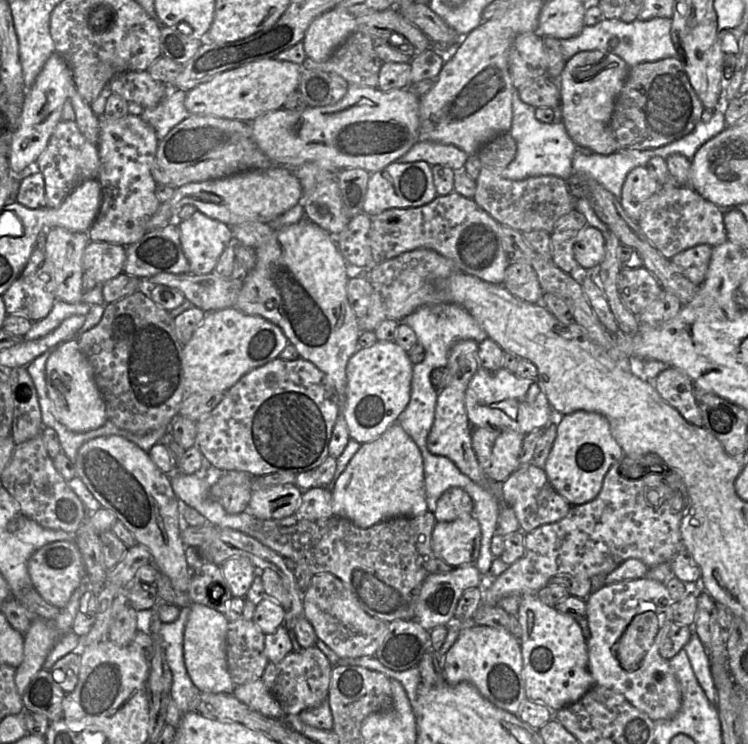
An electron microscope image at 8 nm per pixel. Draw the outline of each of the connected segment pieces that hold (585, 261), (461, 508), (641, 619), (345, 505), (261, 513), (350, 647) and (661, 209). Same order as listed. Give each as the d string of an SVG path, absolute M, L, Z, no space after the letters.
M586 225L577 235L573 245L576 262L585 270L598 267L605 254L605 239L603 233Z
M450 487L439 497L434 515L438 522L473 515L473 500L461 487Z
M653 612L636 615L618 641L616 658L626 671L635 671L643 663L659 634Z
M397 421L375 440L361 444L335 482L332 491L332 510L333 515L346 518L360 528L368 528L393 517L417 516L428 510L421 451Z
M296 484L255 488L247 511L262 521L289 517L295 513L302 493Z
M331 573L313 575L304 593L304 612L317 638L340 659L375 656L390 622L375 618L364 611L343 582Z
M662 184L643 205L637 222L650 243L666 259L697 245L715 247L727 240L724 213L689 186Z

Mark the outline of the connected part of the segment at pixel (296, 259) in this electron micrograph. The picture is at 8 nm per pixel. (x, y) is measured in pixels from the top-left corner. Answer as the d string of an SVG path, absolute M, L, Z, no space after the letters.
M307 218L274 231L265 243L255 249L255 252L256 264L243 280L233 307L245 314L260 316L277 325L289 343L296 348L299 358L310 361L326 374L338 395L338 416L328 445L329 456L337 459L350 440L344 418L346 365L358 349L358 337L361 334L358 318L348 302L347 263L338 249L335 237Z

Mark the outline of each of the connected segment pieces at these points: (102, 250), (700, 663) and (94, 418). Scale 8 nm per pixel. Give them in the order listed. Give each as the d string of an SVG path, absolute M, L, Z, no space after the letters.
M90 241L82 257L84 272L89 273L97 284L124 273L125 261L126 247L109 242Z
M692 632L692 636L684 649L688 654L695 675L709 701L717 707L717 692L711 674L709 658L697 632Z
M69 339L59 344L46 362L46 387L55 408L56 418L69 430L87 432L106 423L105 401L98 389L93 368L79 349L77 339Z

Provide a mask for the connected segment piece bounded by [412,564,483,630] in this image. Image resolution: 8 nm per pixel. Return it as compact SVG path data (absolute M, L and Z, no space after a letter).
M475 564L456 567L448 573L428 575L418 592L414 594L414 619L412 620L416 620L426 630L451 623L459 599L467 589L479 586L481 575L483 574Z

